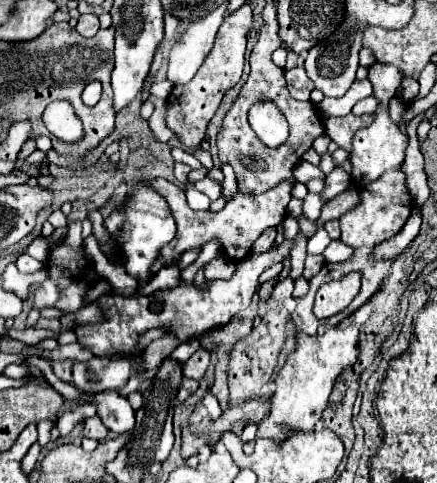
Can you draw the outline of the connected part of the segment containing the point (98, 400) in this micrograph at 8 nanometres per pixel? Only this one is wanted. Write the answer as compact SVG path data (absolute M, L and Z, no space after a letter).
M80 391L82 399L94 401L98 409L98 417L102 423L114 433L126 433L134 427L134 409L128 399L118 391L102 391L102 393L86 393Z

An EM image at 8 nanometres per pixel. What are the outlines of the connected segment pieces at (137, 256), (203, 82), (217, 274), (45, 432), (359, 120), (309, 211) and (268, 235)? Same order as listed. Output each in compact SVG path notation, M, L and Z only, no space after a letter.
M134 183L132 193L134 193L134 197L128 201L124 211L114 211L110 217L104 219L104 229L122 241L122 249L124 249L122 263L128 269L128 273L138 277L140 283L146 283L146 281L150 281L148 269L156 261L160 247L174 239L176 223L168 211L168 205L164 203L164 199L160 199L160 195L154 193L146 183Z
M242 5L236 13L228 15L224 19L224 23L220 25L218 35L216 35L216 45L214 45L212 53L206 57L206 61L200 67L200 71L196 73L196 77L186 85L174 85L172 87L172 91L168 95L166 127L174 131L174 135L178 137L178 141L186 149L198 149L200 147L204 133L206 133L206 127L208 127L208 121L216 113L224 93L240 81L242 69L244 69L246 35L248 35L250 25L252 25L252 7Z
M220 255L216 259L212 259L206 269L204 269L204 275L206 279L222 279L229 280L236 271L236 263L230 261L230 257L226 255Z
M44 420L37 424L38 440L42 447L50 442L50 431L55 426L55 423L50 420Z
M344 115L344 117L330 117L324 121L326 127L326 135L338 143L338 147L350 151L352 149L352 135L362 129L368 127L372 123L372 115Z
M308 193L302 201L302 215L308 221L316 221L320 217L320 209L322 209L322 197L318 193Z
M268 229L268 231L264 231L264 235L260 235L260 239L254 243L252 251L254 251L254 253L268 251L268 249L272 247L272 243L274 243L274 229Z

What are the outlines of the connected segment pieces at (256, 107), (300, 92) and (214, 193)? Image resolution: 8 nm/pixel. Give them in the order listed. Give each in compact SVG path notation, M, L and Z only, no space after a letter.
M258 101L248 111L248 123L266 147L278 147L289 135L288 122L282 111L270 101Z
M294 67L294 69L286 71L286 81L288 81L290 95L294 99L300 99L300 101L308 101L310 99L314 83L310 81L310 77L306 75L306 71L302 67Z
M202 179L194 185L198 191L202 191L204 195L208 195L210 201L216 201L220 197L220 183L212 181L212 179Z

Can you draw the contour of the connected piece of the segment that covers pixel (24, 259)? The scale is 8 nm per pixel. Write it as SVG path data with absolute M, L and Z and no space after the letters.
M24 253L24 255L20 255L20 257L16 259L16 267L18 267L20 273L34 273L34 271L42 269L44 263Z

